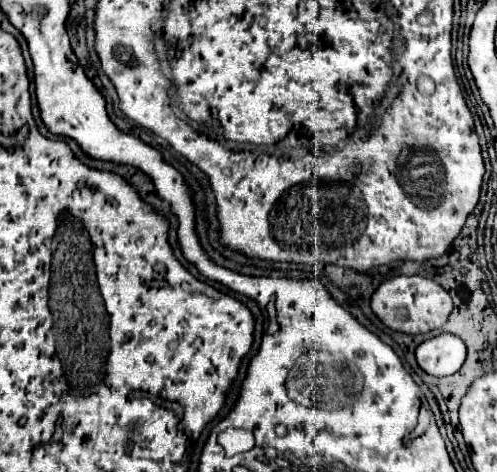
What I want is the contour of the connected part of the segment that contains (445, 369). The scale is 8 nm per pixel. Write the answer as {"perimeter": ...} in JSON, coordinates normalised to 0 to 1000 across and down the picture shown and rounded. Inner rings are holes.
{"perimeter":[[[887,708],[843,729],[835,742],[835,758],[847,784],[867,797],[891,801],[915,792],[932,775],[936,746],[940,737],[928,716],[911,708]]]}

